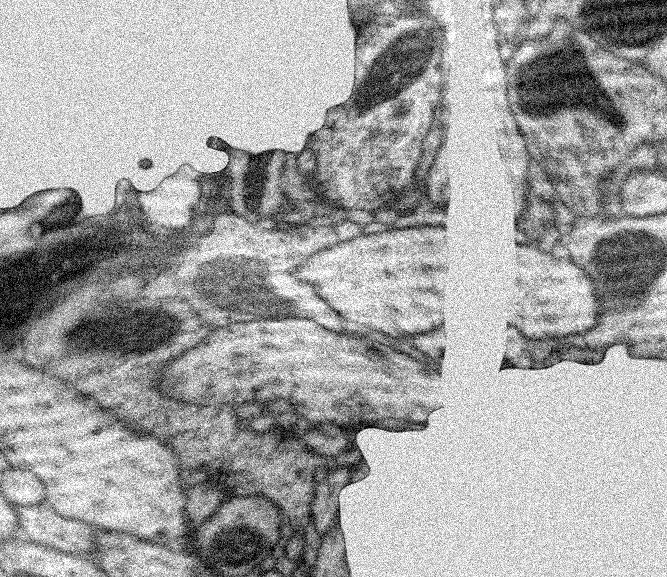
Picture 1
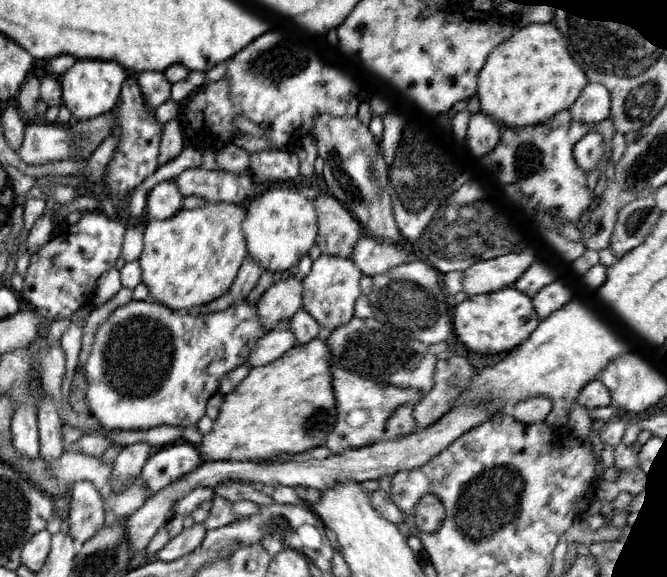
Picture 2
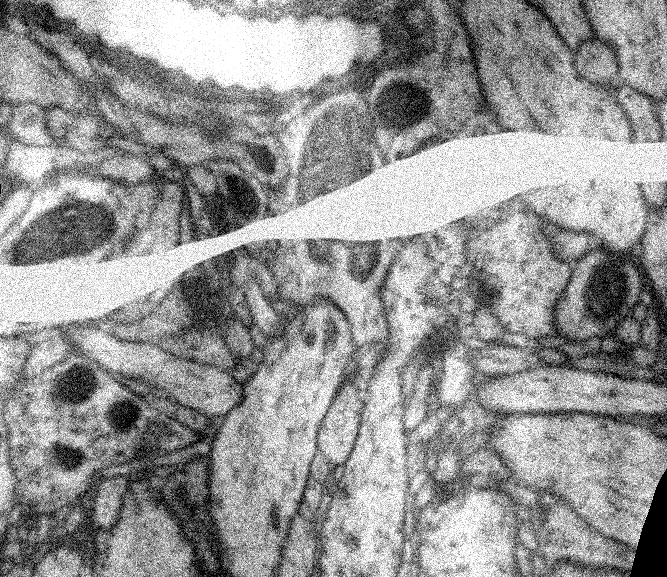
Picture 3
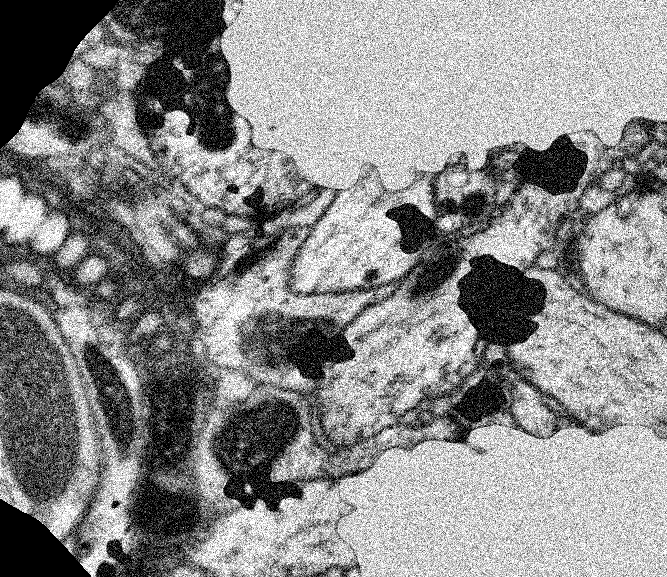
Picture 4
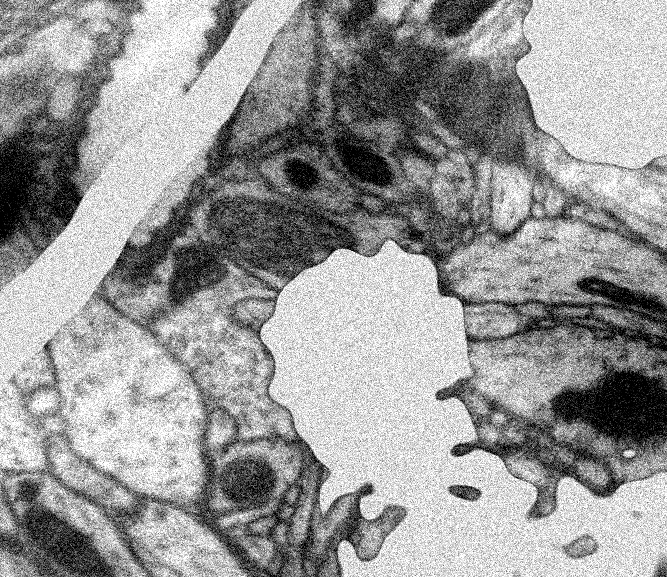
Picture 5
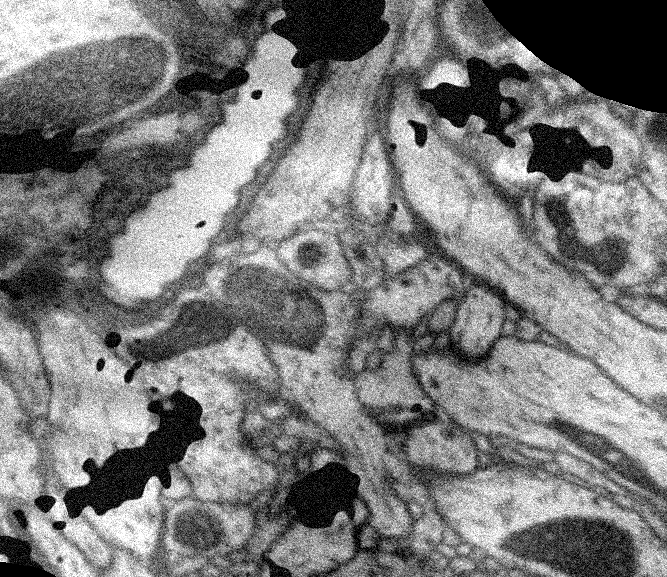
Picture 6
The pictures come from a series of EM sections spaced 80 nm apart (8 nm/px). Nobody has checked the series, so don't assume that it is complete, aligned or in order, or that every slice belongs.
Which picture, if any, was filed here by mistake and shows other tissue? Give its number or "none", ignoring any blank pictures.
2

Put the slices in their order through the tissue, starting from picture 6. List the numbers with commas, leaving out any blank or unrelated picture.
6, 5, 3, 1, 4

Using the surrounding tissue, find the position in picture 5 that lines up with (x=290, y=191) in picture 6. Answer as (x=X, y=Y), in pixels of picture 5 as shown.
(x=259, y=110)

